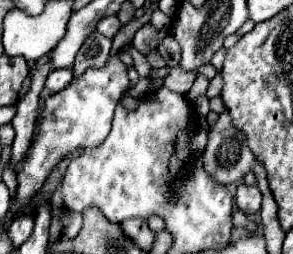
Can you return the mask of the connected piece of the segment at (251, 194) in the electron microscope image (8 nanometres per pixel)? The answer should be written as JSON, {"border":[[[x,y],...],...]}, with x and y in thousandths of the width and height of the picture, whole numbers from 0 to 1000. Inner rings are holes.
{"border":[[[823,724],[809,740],[802,795],[809,795],[809,819],[823,835],[836,835],[843,850],[877,843],[884,819],[891,819],[891,756],[884,756],[877,732],[836,732],[836,724]]]}

